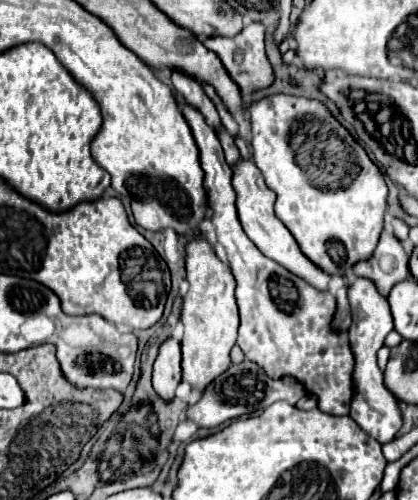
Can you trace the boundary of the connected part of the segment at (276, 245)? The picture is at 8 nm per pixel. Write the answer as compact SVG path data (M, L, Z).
M240 159L236 165L232 165L232 187L236 191L236 209L238 209L238 219L248 235L248 239L272 261L280 263L282 267L286 267L288 271L292 271L294 275L302 277L304 281L308 281L312 287L316 287L318 291L326 291L328 289L328 281L330 275L326 275L322 269L314 267L314 263L310 259L306 259L300 249L298 243L294 241L292 233L286 229L286 225L282 225L282 221L274 215L274 201L276 195L266 187L264 177L260 173L260 169L246 159Z

